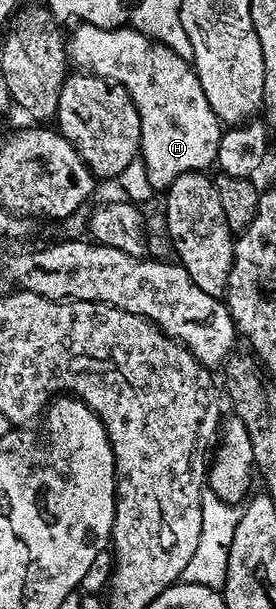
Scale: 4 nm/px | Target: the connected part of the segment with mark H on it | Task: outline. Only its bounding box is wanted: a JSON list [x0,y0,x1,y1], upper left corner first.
[67,23,224,191]

